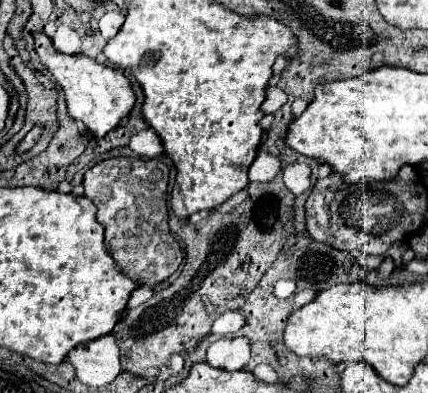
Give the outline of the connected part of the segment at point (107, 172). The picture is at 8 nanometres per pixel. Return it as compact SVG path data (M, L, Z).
M114 157L100 161L84 175L84 195L96 205L98 223L104 227L104 245L110 257L116 261L116 267L136 281L138 285L156 287L168 279L178 265L182 263L182 249L174 235L168 231L168 207L166 207L166 189L168 189L168 171L160 159L142 159L142 157Z

